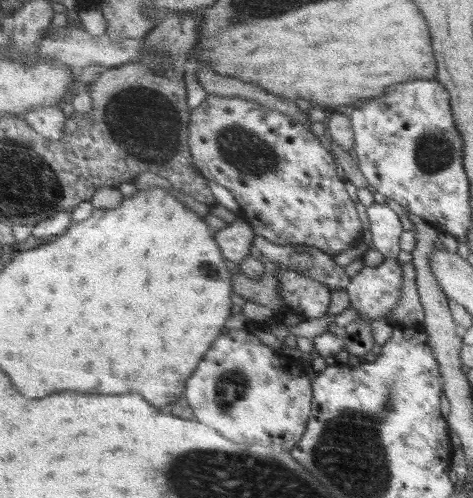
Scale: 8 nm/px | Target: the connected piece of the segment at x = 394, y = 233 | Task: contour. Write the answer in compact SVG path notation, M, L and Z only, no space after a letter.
M374 202L367 207L370 231L373 237L372 249L379 251L385 258L396 259L400 253L400 235L402 223L386 203Z

